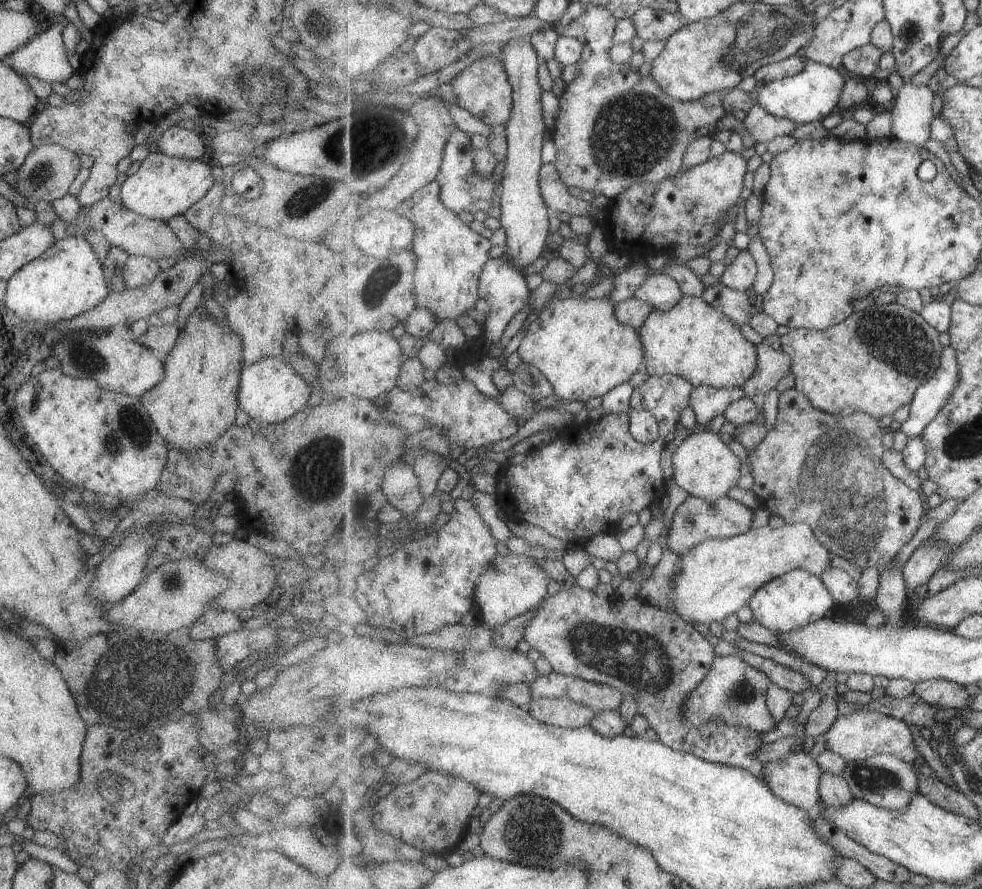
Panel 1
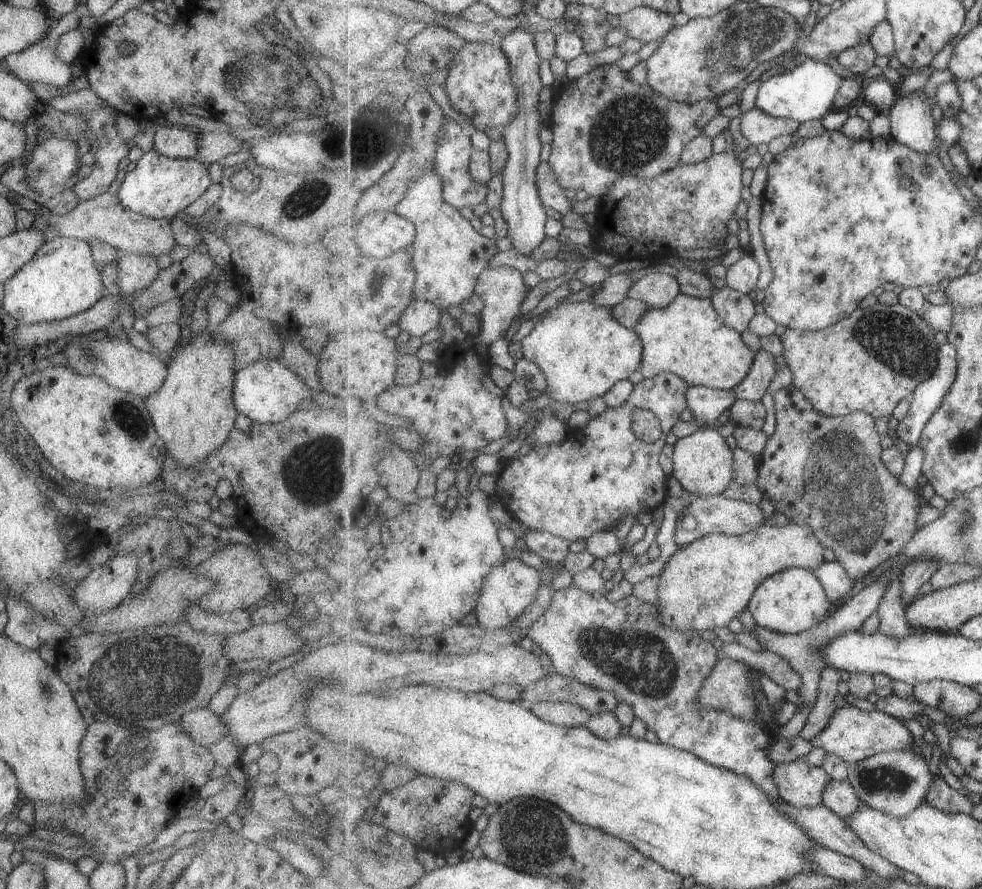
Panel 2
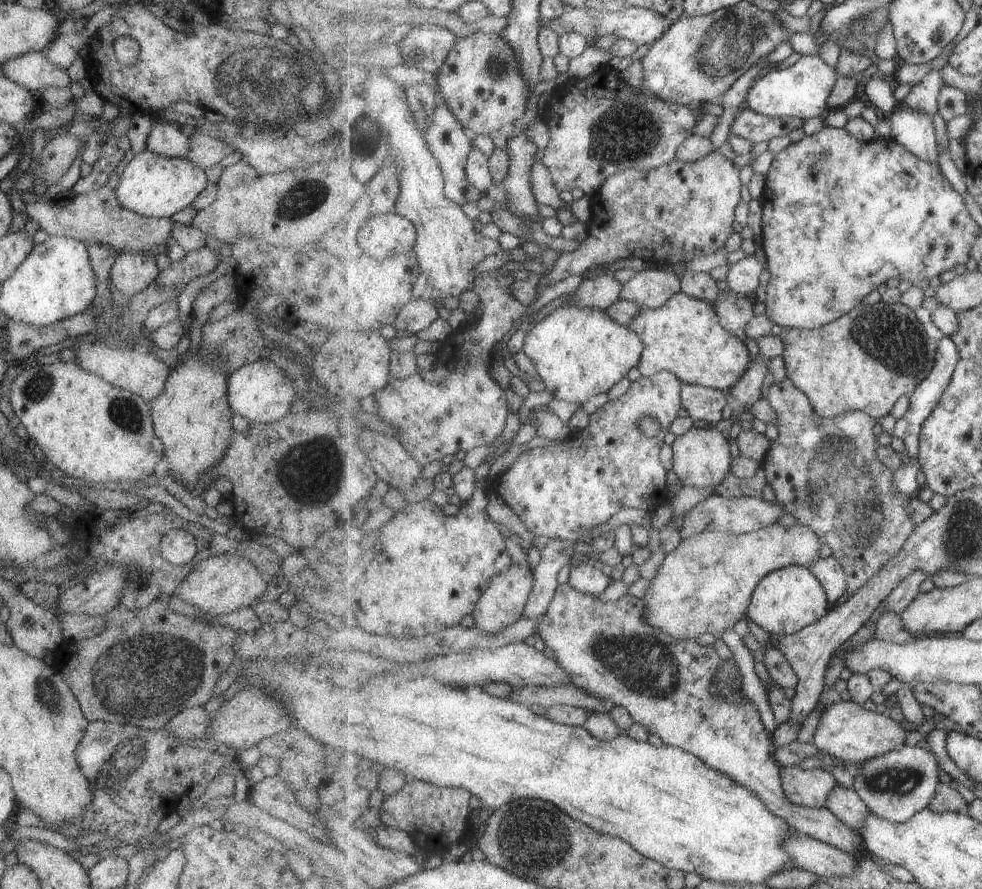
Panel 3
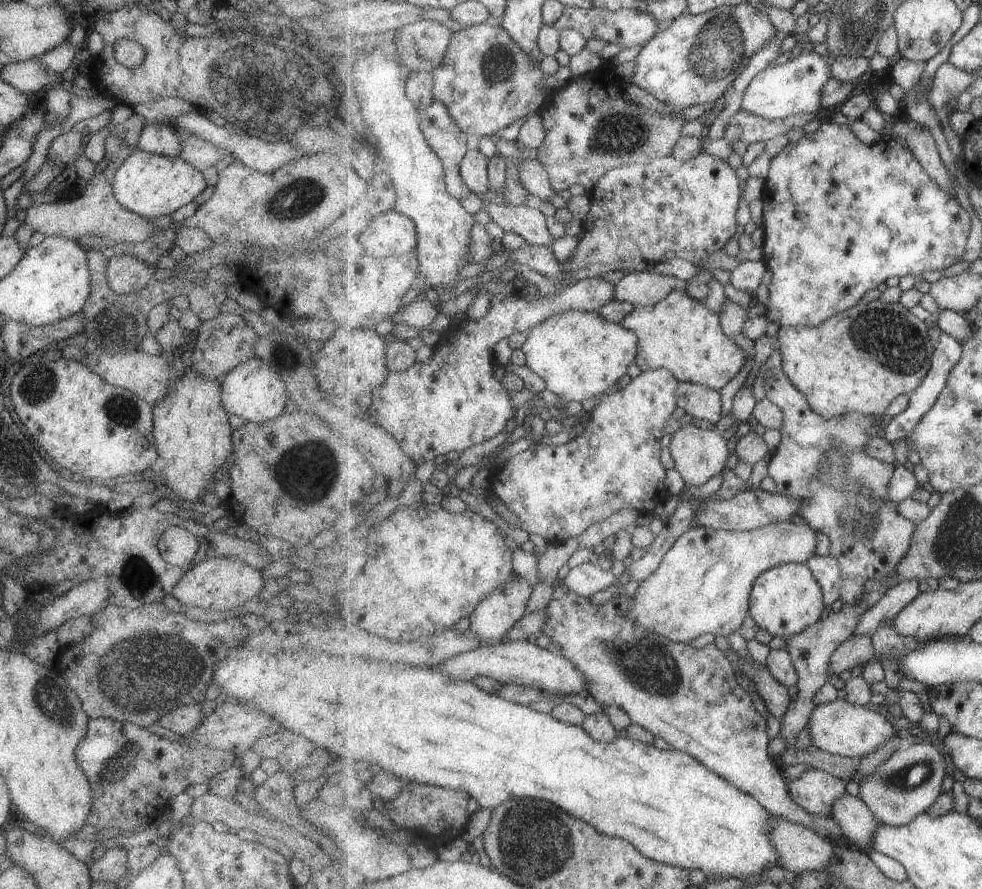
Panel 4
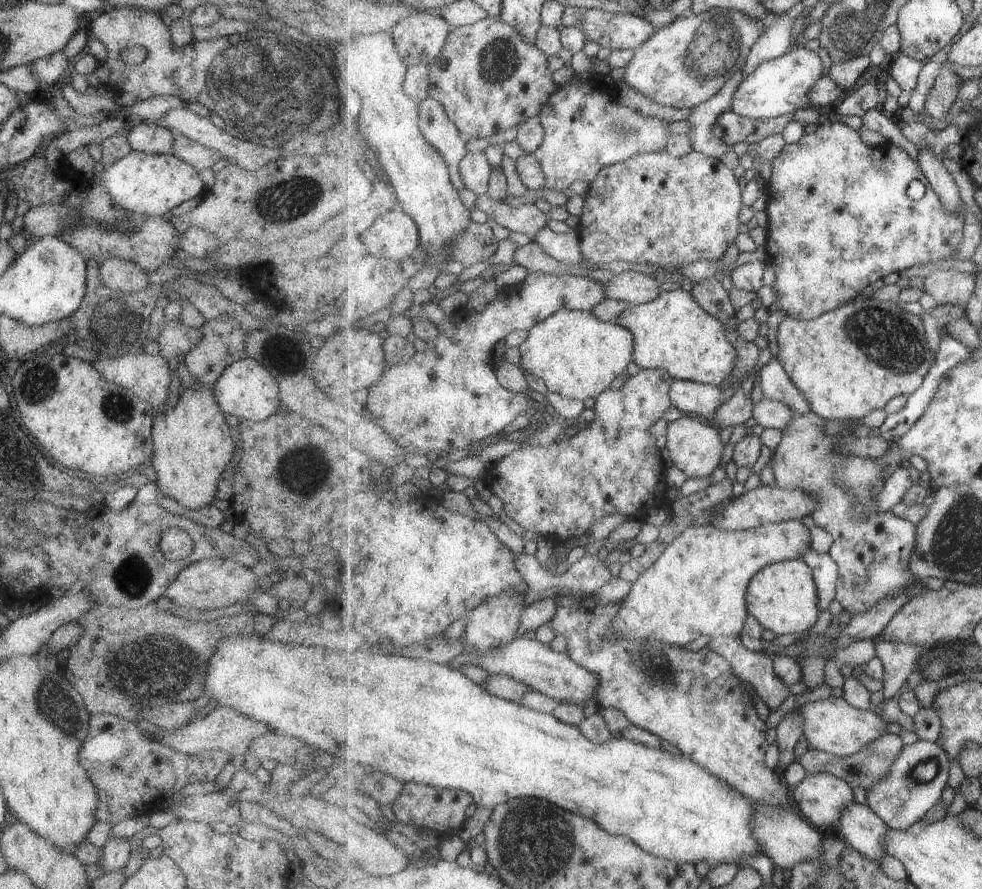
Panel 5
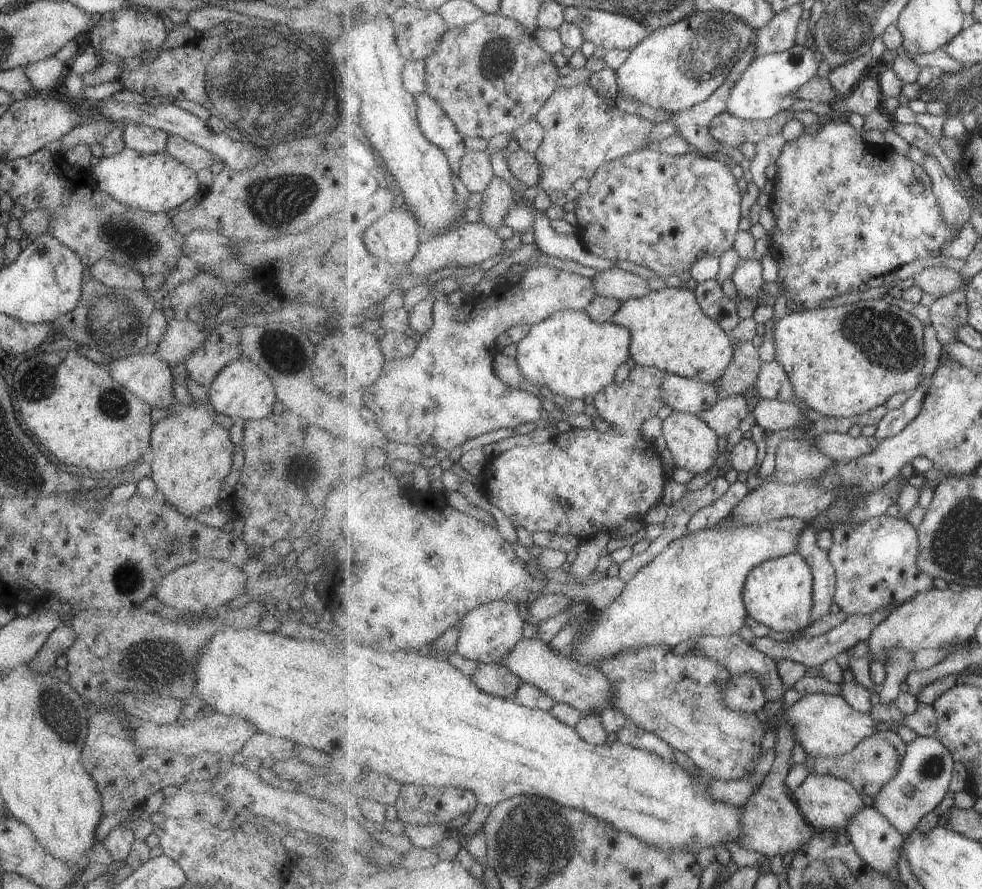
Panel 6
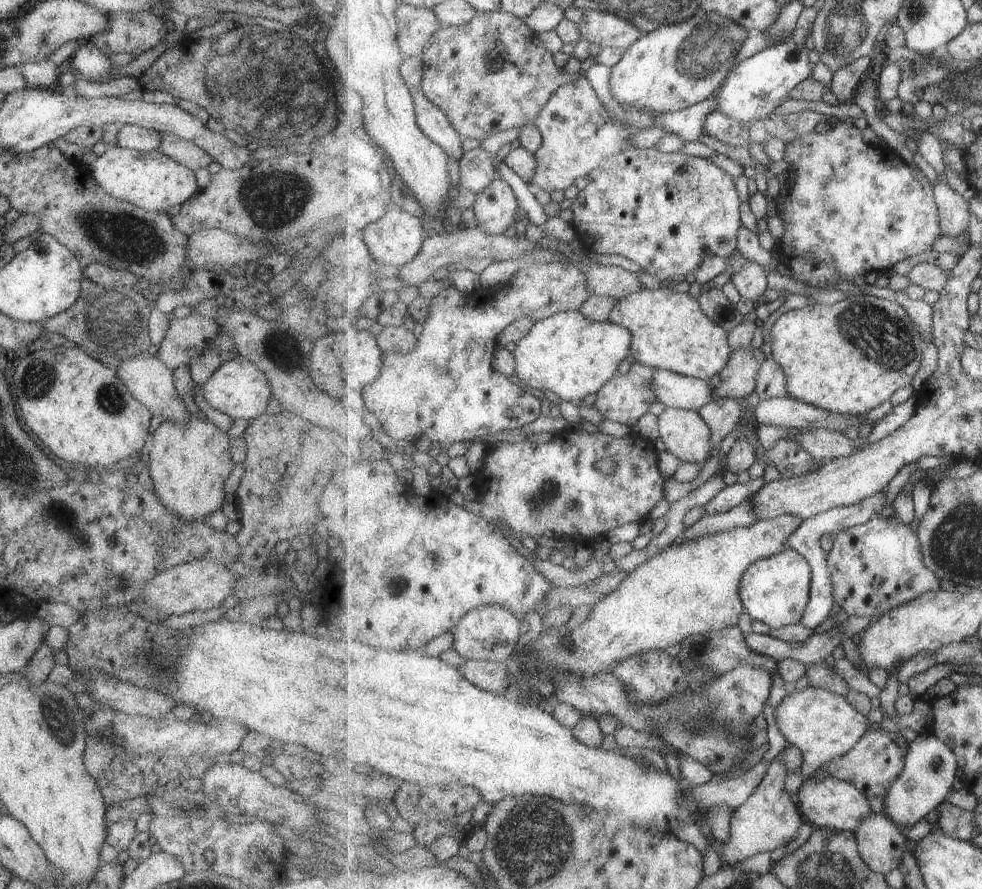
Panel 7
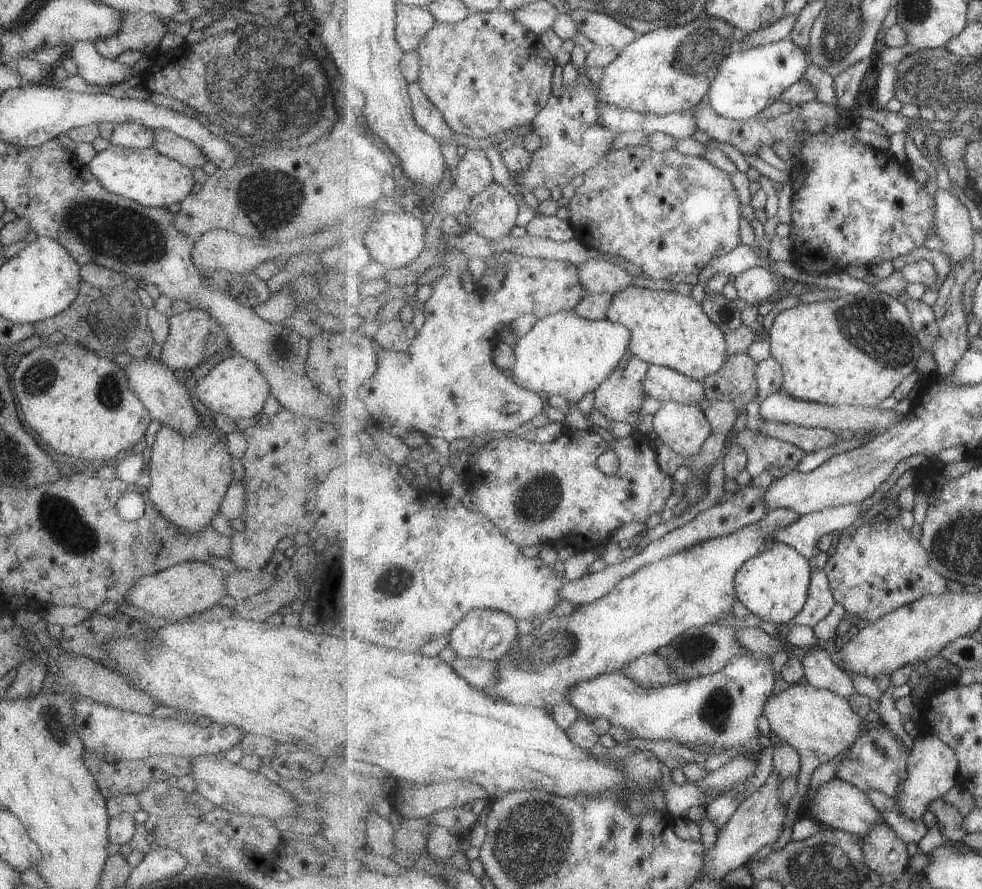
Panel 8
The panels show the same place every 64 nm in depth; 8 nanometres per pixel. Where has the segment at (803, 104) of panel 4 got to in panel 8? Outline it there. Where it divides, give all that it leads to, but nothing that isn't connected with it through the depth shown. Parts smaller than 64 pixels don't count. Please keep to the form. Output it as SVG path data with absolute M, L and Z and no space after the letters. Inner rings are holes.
M789 38L748 51L732 51L721 63L718 75L712 80L709 104L728 119L751 120L780 100L790 86L803 79L809 68L807 55L809 52L805 52L805 48L799 48Z

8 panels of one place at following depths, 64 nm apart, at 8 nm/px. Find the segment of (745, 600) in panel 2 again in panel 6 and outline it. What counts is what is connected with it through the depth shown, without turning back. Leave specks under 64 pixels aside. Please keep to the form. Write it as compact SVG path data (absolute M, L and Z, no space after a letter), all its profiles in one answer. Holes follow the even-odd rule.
M785 517L760 525L741 527L711 527L689 531L674 540L647 566L644 566L633 580L630 580L624 592L606 609L597 614L598 623L591 633L581 639L575 638L568 648L561 651L565 656L584 665L597 667L599 661L614 657L627 649L638 649L643 645L679 646L685 640L699 639L706 635L732 635L745 626L749 616L744 590L748 574L765 561L786 557L798 552L800 534L809 522L797 517Z

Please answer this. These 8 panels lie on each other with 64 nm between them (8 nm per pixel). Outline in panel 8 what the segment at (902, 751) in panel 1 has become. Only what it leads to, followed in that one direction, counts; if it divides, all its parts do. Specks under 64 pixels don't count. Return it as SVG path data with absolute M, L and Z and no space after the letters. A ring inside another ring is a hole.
M809 682L804 686L789 684L789 687L784 692L771 694L767 699L764 712L775 735L781 738L784 743L789 743L801 754L801 770L799 770L799 776L796 776L796 791L787 802L787 804L791 804L791 812L799 813L802 807L808 804L807 792L809 792L809 784L812 782L813 772L823 762L833 760L837 754L841 754L843 750L852 747L859 738L865 721L860 714L855 712L849 698L835 694L827 689L817 688Z

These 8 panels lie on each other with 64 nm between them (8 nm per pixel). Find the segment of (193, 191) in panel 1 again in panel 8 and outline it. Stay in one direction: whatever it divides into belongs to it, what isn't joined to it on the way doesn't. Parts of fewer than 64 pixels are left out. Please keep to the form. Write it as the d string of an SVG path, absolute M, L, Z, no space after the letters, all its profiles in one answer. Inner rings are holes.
M110 145L104 151L95 153L86 165L107 192L144 207L167 209L173 202L180 203L193 188L192 169L159 154L153 147L137 150Z

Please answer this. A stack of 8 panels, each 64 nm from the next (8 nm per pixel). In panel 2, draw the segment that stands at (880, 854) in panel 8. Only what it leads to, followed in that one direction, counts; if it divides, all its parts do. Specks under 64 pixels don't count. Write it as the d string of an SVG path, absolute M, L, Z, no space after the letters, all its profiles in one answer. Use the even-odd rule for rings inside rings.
M831 779L827 783L823 796L824 805L836 812L843 820L851 816L864 803L848 780Z

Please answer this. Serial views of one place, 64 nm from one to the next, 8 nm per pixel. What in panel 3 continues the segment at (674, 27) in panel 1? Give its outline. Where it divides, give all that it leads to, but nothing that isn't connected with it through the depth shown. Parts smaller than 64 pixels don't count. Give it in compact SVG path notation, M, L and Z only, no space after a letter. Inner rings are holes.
M566 5L565 12L558 19L541 20L542 27L548 26L560 36L565 33L579 33L589 38L589 40L595 40L603 35L613 35L617 38L631 40L639 46L653 45L672 24L673 22L663 17L662 14L645 7L631 7L624 11L611 13L609 11L601 12L597 9L582 9Z

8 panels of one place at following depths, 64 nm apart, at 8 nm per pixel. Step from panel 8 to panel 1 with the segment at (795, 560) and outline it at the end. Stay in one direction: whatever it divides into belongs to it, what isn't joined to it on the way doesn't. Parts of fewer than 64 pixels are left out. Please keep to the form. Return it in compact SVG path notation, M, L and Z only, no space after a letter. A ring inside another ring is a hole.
M795 569L763 585L748 605L752 610L753 620L776 633L784 633L802 629L824 619L835 603L831 591L820 576L803 569Z

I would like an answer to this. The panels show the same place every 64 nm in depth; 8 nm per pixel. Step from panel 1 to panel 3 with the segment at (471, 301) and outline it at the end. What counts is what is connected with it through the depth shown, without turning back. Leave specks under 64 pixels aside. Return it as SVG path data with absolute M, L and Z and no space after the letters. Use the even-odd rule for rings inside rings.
M375 68L371 72L371 78L367 80L367 90L365 90L363 98L367 100L367 114L373 120L377 120L383 126L385 134L389 136L391 148L393 148L391 160L398 164L402 191L397 201L396 212L414 222L418 230L418 241L413 250L418 256L419 268L422 271L418 280L414 282L413 298L434 299L436 302L440 302L443 298L461 296L465 290L471 290L475 266L483 258L487 258L490 254L497 254L502 249L497 239L489 239L483 236L480 231L477 232L475 226L473 226L474 220L467 218L467 214L463 212L461 205L446 197L444 170L441 168L438 158L431 152L424 134L418 126L417 119L414 117L408 101L406 89L399 86L395 80L391 80L381 68Z

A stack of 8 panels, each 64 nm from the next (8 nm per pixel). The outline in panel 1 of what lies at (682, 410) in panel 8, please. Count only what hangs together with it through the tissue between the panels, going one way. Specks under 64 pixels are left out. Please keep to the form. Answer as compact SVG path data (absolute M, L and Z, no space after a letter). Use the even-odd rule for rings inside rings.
M707 430L699 434L690 434L673 454L673 478L689 496L713 502L727 497L730 490L737 487L741 480L739 456L733 454L733 450L718 435Z

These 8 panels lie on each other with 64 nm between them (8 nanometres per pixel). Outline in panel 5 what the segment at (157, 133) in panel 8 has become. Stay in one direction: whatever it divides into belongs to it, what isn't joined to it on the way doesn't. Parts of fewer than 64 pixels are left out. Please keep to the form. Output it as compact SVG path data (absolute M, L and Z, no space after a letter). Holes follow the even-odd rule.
M175 134L172 142L172 155L186 162L196 171L213 166L221 158L212 148L207 148L183 135Z

